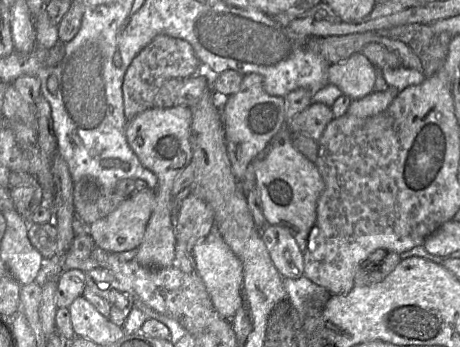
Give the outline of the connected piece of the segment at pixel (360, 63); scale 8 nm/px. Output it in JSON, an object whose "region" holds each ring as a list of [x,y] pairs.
{"region":[[[354,53],[330,65],[328,80],[352,100],[361,99],[375,90],[376,69],[365,55]]]}

